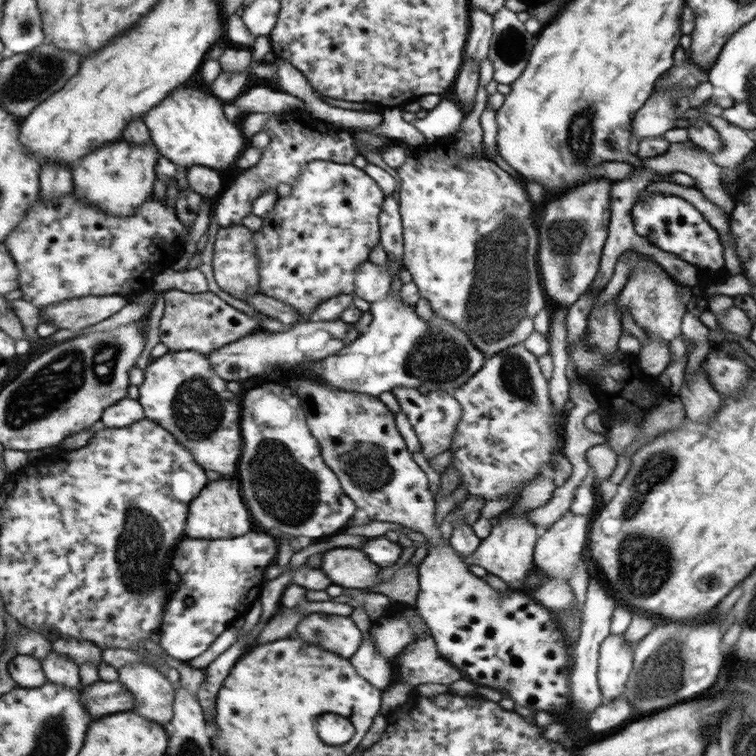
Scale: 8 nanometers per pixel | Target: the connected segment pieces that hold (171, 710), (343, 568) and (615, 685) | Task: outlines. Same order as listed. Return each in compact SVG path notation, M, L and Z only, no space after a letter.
M130 662L122 666L120 672L121 681L130 688L138 702L133 712L171 727L175 718L177 684L159 669L140 662Z
M332 548L322 556L322 573L333 584L348 588L367 590L377 585L378 572L382 566L370 560L362 550L354 548Z
M624 633L610 634L600 645L597 679L606 702L618 698L625 692L627 680L634 664L634 648L636 644L628 644L624 640L624 636Z

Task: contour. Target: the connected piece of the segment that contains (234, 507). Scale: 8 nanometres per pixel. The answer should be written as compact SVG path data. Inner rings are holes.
M221 478L209 481L206 488L191 503L187 519L187 533L196 540L218 540L218 538L236 538L252 531L250 512L240 496L238 480Z

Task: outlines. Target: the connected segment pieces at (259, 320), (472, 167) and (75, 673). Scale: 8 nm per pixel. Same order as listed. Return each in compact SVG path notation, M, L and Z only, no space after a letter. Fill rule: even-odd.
M214 288L198 294L171 290L165 292L165 299L166 308L159 331L162 342L176 352L193 350L207 355L253 332L275 325L273 318L247 310Z
M415 146L409 149L406 163L400 166L397 170L398 176L402 183L400 188L400 202L399 210L403 219L403 242L404 242L404 266L410 272L413 278L414 284L418 288L420 298L428 300L433 310L433 314L438 314L440 318L448 320L456 326L464 330L464 334L468 334L468 338L472 340L476 347L479 347L484 354L488 356L494 356L502 350L514 346L514 344L520 344L524 342L532 332L534 332L534 316L546 308L546 298L544 298L544 292L540 288L540 280L538 280L538 268L536 268L536 254L538 252L538 234L536 234L536 228L534 228L534 222L532 222L532 206L526 198L526 192L522 188L523 183L516 182L510 174L506 174L504 170L498 166L494 166L489 160L472 159L465 156L462 152L446 152L446 158L442 158L442 152L430 152L430 147L420 148Z
M54 651L43 661L43 665L50 683L54 682L54 684L66 686L66 688L82 686L81 667L70 656Z

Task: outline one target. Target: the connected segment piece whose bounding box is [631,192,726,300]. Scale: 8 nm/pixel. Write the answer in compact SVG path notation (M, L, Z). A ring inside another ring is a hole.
M649 192L644 199L633 204L631 215L637 236L647 239L648 243L658 246L660 250L670 252L676 258L696 267L703 281L702 287L697 290L702 297L708 300L721 294L720 289L716 289L710 284L720 284L718 280L726 272L724 248L722 248L718 232L710 226L702 212L698 211L693 204L681 196L663 192Z

